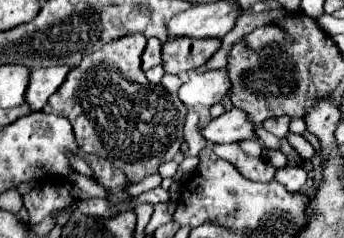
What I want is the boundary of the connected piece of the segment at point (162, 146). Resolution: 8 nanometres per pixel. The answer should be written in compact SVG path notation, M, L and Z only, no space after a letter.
M129 34L87 54L43 106L43 112L65 116L71 122L77 150L109 160L123 170L131 184L157 174L163 162L173 160L183 144L187 116L187 108L175 94L145 78L141 68L145 44L147 38L143 34Z

